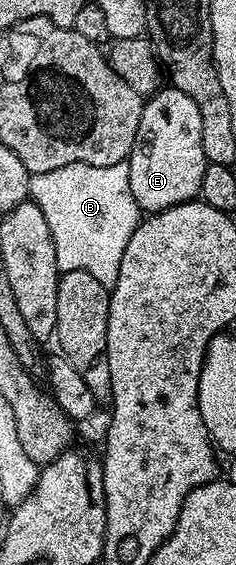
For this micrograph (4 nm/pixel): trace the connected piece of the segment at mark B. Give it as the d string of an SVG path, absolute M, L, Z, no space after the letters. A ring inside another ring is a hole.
M128 162L115 165L72 163L63 169L30 175L29 193L32 202L43 209L51 237L55 241L58 272L91 273L99 285L112 289L119 281L119 264L123 249L131 241L131 233L141 223L143 212L131 197Z

